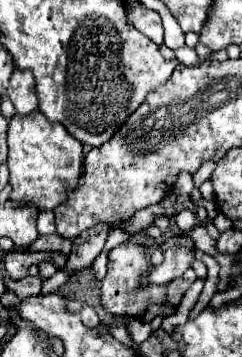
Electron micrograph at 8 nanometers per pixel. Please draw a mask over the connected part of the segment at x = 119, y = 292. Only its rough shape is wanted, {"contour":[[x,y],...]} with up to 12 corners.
{"contour":[[144,245],[108,253],[100,303],[112,315],[142,319],[166,303],[166,285],[140,285],[150,269]]}

